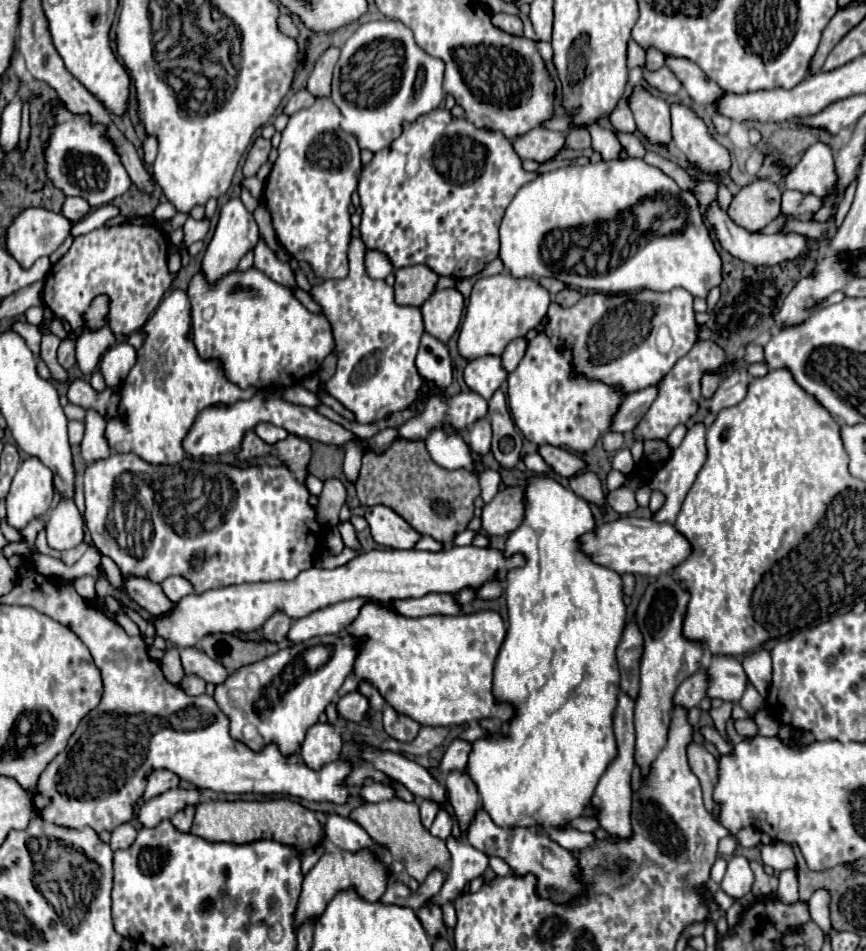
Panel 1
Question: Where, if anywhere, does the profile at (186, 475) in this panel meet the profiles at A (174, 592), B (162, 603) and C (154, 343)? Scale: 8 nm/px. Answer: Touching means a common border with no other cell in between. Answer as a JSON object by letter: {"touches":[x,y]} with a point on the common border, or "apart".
{"A":{"touches":[182,578]},"B":{"touches":[142,578]},"C":{"touches":[147,461]}}

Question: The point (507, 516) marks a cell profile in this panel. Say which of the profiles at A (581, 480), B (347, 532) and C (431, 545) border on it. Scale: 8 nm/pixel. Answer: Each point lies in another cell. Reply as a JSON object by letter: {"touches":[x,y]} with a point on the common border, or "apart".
{"A":"apart","B":"apart","C":"apart"}

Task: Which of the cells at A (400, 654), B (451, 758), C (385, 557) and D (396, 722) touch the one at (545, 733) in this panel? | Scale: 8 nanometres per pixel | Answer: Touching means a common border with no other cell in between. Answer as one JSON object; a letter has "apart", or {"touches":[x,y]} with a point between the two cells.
{"A":{"touches":[493,674]},"B":{"touches":[469,756]},"C":{"touches":[512,558]},"D":"apart"}

